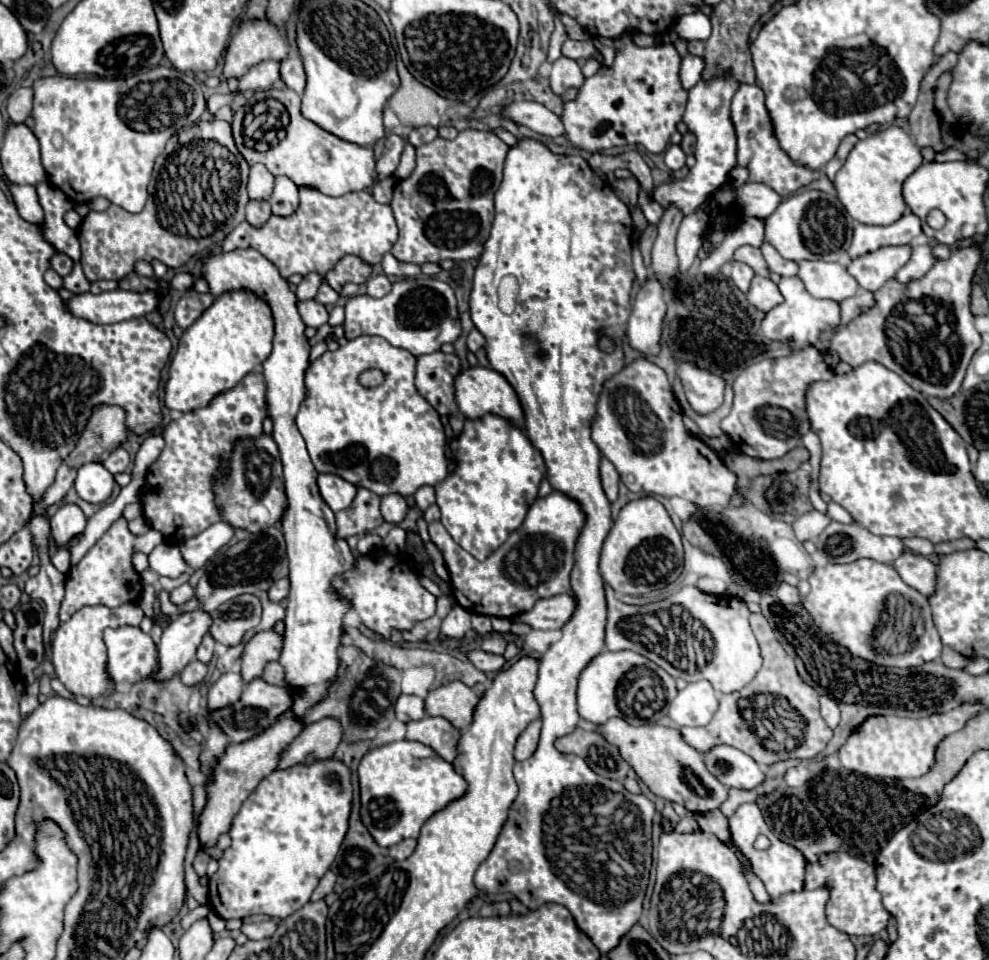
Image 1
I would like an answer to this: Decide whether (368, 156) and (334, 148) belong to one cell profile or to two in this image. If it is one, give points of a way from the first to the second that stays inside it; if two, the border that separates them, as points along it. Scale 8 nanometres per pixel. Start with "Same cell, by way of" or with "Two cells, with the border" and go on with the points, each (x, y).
Same cell, by way of (351, 151)

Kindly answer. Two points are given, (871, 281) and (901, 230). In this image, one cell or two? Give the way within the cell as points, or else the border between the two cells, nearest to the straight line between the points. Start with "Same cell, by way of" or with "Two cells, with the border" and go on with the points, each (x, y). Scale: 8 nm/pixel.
Two cells, with the border (849, 259), (858, 258), (863, 254), (874, 252), (876, 249), (882, 247), (912, 245)

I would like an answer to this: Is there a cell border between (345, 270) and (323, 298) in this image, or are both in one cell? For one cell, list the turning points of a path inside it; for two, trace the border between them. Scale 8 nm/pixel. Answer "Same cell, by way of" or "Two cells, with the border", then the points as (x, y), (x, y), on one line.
Two cells, with the border (324, 281), (327, 282), (327, 284), (329, 284), (331, 288), (334, 288), (335, 292), (338, 292), (340, 295)

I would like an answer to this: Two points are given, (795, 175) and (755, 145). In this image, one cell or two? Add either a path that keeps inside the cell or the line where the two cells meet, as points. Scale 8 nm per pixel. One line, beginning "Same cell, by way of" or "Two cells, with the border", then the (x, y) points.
Same cell, by way of (767, 166)

